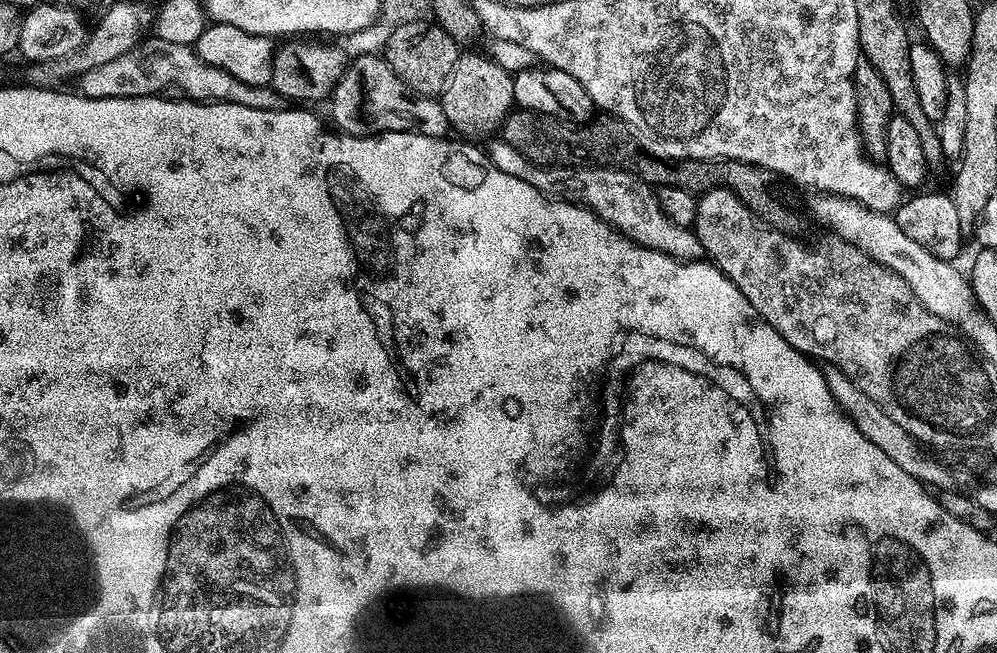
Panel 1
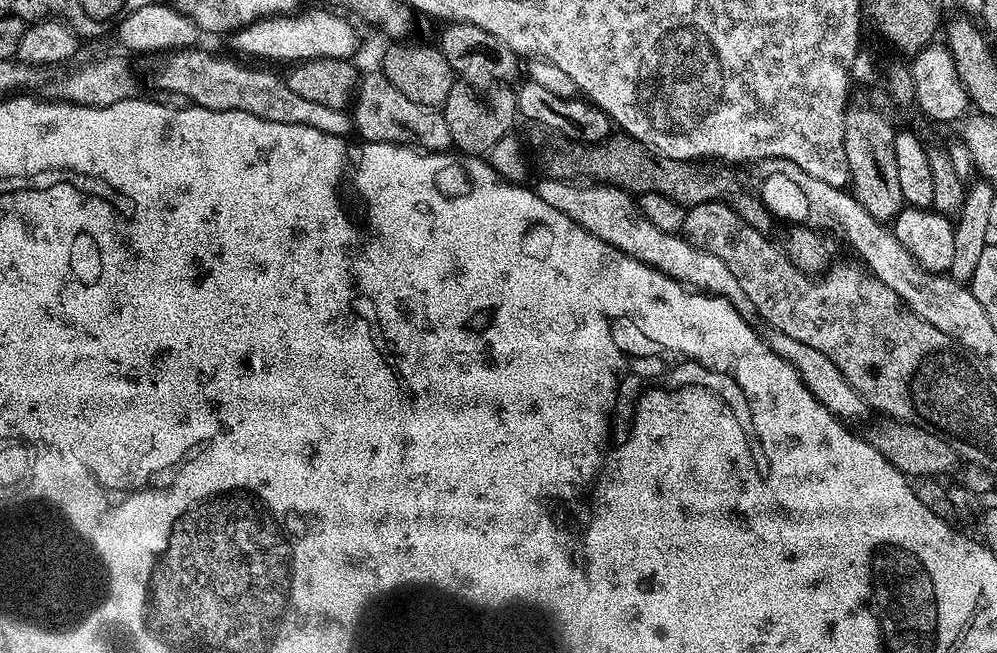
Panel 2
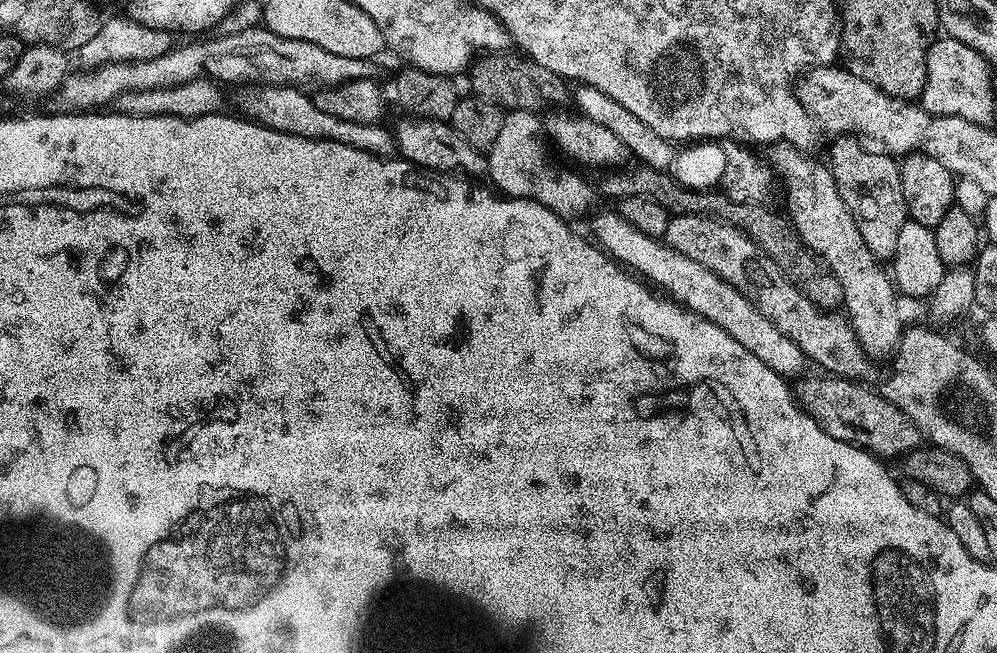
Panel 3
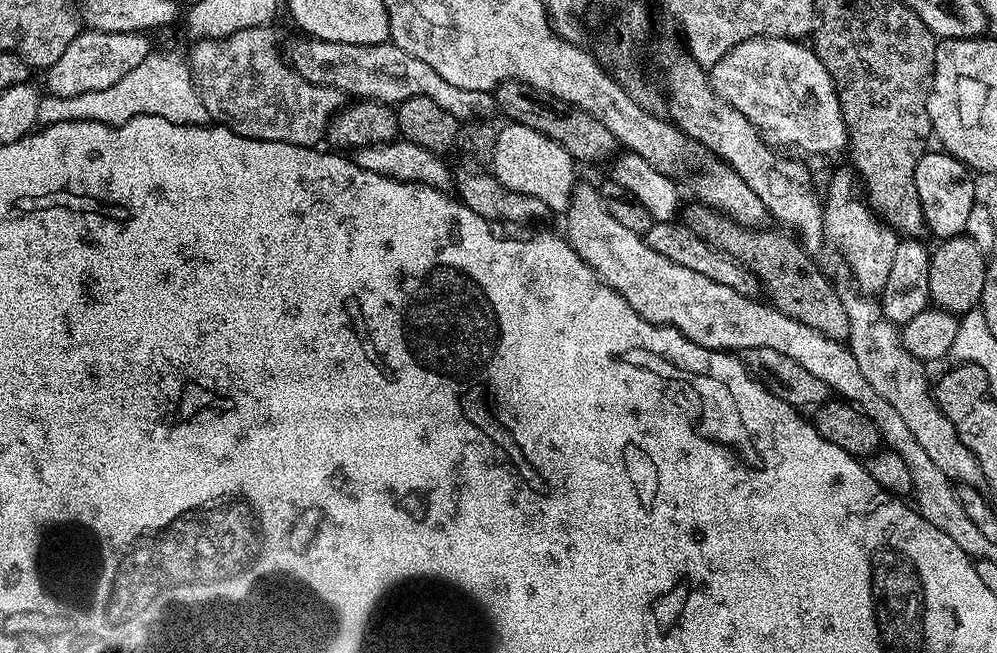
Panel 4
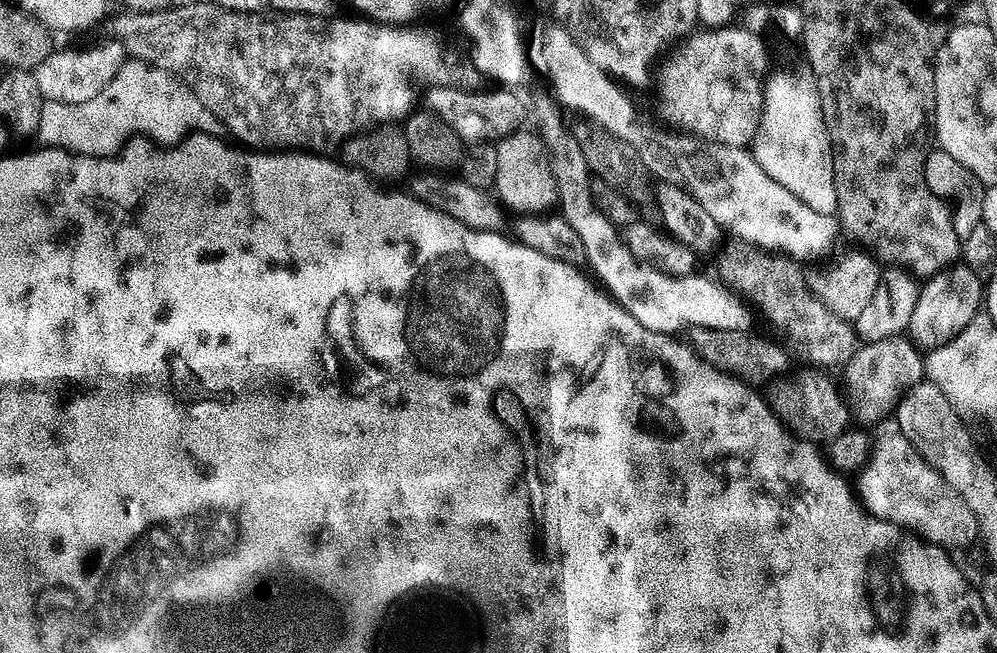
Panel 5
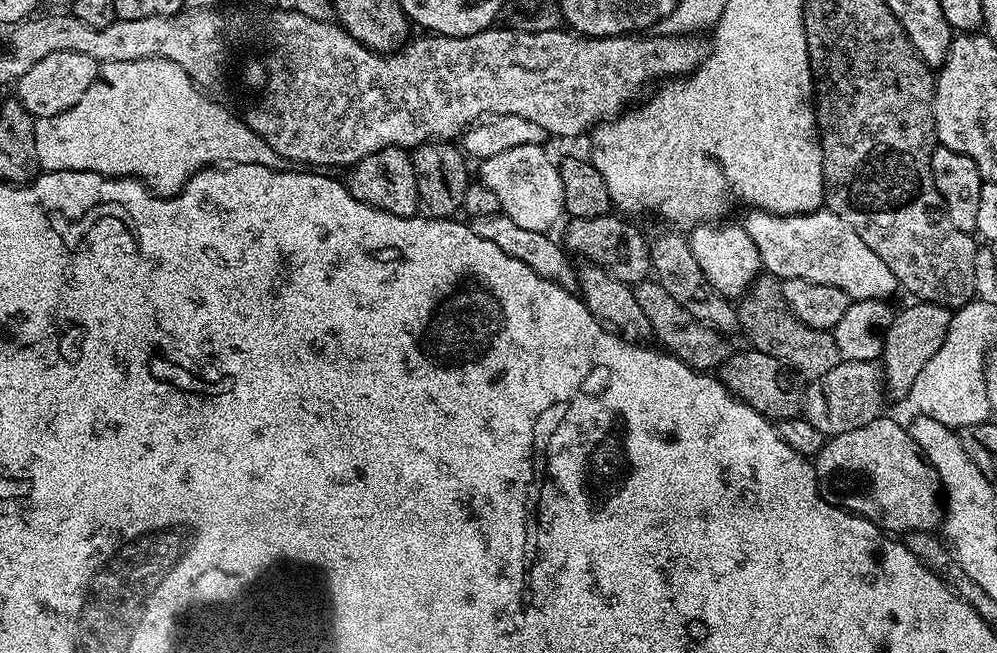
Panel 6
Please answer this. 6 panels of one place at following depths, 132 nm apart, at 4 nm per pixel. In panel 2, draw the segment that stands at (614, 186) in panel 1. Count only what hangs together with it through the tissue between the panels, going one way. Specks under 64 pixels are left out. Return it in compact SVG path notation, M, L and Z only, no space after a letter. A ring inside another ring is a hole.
M547 178L541 181L540 185L535 185L534 191L542 198L542 202L554 206L554 210L562 210L566 218L590 230L594 238L610 242L610 246L622 250L627 256L632 256L638 262L666 274L689 289L729 300L744 320L752 322L757 319L755 306L750 302L750 298L746 298L746 290L738 286L738 278L734 278L732 271L726 267L726 262L722 262L722 258L714 258L714 254L695 248L683 235L658 230L658 226L650 226L649 220L636 205L633 193L623 192L613 184L603 182L573 182Z

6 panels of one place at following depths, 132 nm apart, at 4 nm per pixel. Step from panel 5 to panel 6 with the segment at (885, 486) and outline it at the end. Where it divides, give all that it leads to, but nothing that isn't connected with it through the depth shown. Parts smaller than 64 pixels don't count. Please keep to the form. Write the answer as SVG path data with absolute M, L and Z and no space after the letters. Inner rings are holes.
M881 418L870 422L864 428L846 430L846 434L827 437L814 457L814 467L817 477L820 478L832 476L835 472L857 472L858 475L865 476L868 479L868 493L865 496L850 497L846 501L847 507L857 516L876 521L889 534L922 532L925 531L926 526L936 530L940 522L942 524L946 508L942 503L942 489L938 474L932 469L931 462L925 458L924 451L918 446L918 442L914 442L911 431L905 425L903 428L896 420Z

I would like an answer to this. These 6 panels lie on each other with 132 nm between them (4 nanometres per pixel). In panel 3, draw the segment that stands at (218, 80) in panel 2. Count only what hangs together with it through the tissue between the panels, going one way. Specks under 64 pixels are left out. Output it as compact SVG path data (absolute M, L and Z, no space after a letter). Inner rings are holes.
M264 84L246 98L245 115L255 123L266 128L273 128L286 134L294 134L298 138L325 140L326 142L342 142L342 146L354 146L354 150L366 150L366 154L374 154L385 158L397 155L395 135L384 129L383 123L363 124L362 122L345 122L343 118L334 118L318 110L315 99L307 91L290 88L282 84Z

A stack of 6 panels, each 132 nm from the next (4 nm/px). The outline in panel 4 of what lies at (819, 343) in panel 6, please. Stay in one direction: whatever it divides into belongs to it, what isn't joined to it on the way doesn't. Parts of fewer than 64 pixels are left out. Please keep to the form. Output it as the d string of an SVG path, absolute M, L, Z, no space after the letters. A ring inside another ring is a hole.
M691 203L683 205L683 223L691 226L698 238L702 238L720 252L725 252L727 256L734 257L749 272L753 272L759 278L766 296L768 292L767 299L772 307L826 334L826 338L847 341L850 334L850 317L846 314L846 306L842 306L840 292L820 273L819 266L812 261L815 259L804 251L795 235L784 230L775 232L774 229L768 228L769 226L748 228L708 204Z

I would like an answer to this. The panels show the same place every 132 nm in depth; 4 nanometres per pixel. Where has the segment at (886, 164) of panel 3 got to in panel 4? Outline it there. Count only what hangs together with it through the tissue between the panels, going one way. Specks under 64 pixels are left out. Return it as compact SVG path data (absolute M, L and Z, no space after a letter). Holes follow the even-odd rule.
M851 166L838 169L829 178L828 193L823 193L822 203L825 241L829 245L833 244L840 251L841 258L848 263L848 268L856 279L855 287L865 296L879 297L888 281L901 237L895 228L884 223L870 207L862 195L862 185L856 169Z

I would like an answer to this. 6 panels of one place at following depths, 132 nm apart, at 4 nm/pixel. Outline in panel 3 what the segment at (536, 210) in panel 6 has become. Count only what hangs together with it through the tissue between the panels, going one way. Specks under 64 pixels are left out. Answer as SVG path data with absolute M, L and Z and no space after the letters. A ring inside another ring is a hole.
M509 111L502 122L502 130L498 130L498 138L495 139L494 146L488 150L486 156L488 178L491 178L496 184L494 186L499 193L513 199L534 200L540 205L546 206L556 216L569 222L573 221L574 218L587 212L592 204L594 194L596 195L595 189L592 190L589 182L576 174L575 169L557 168L550 160L546 146L548 147L544 134L544 121L536 112Z

